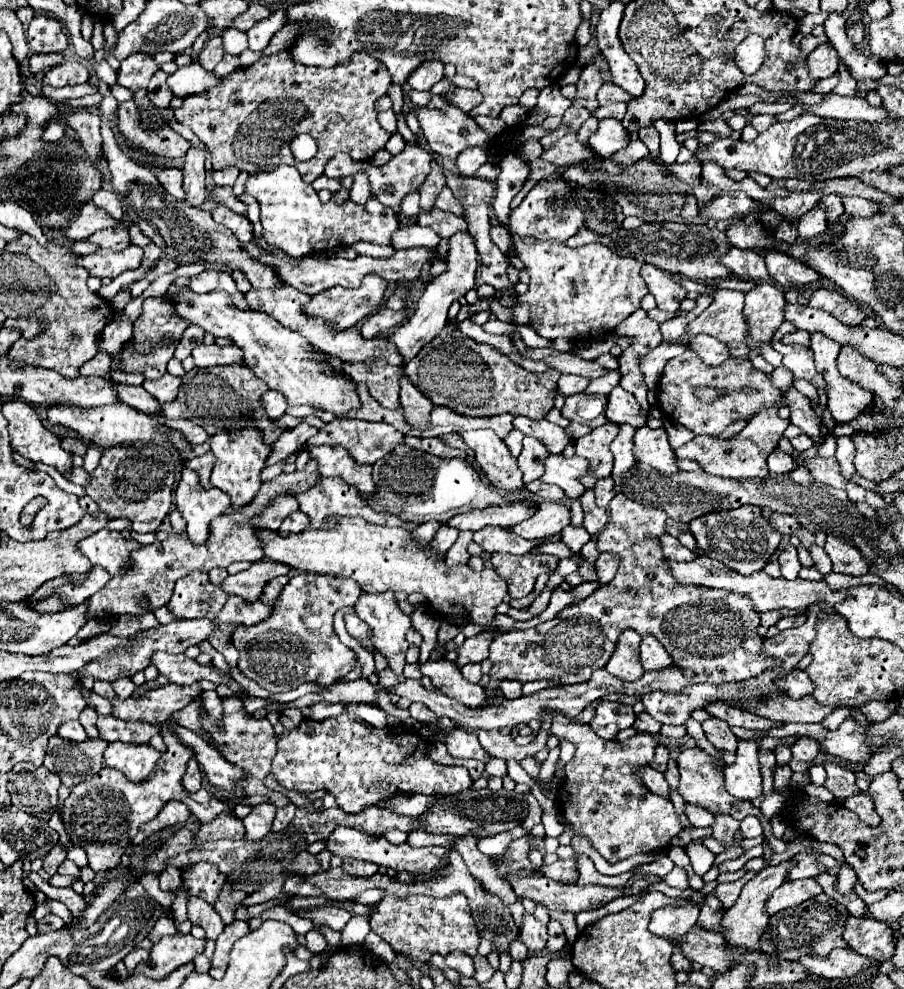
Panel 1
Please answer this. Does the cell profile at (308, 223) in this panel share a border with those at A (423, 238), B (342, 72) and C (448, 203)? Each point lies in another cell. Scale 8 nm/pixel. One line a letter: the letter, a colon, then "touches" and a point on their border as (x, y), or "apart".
A: touches (392, 235)
B: touches (285, 164)
C: apart

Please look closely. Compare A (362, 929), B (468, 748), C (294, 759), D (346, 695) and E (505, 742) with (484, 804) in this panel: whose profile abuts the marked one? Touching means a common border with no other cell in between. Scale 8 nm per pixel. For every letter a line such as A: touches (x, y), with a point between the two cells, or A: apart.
A: apart
B: apart
C: touches (452, 793)
D: apart
E: apart

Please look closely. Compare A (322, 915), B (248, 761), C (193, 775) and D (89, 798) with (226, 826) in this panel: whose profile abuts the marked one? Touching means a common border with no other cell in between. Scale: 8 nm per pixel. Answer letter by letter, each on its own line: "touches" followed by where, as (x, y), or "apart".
A: apart
B: apart
C: apart
D: touches (216, 817)

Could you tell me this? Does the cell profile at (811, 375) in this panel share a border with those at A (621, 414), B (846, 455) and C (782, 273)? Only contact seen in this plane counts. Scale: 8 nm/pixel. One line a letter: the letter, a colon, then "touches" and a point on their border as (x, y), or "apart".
A: apart
B: apart
C: apart

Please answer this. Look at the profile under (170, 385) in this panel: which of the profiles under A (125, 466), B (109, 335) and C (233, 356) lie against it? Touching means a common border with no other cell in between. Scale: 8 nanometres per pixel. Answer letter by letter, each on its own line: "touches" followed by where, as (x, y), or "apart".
A: apart
B: apart
C: apart

